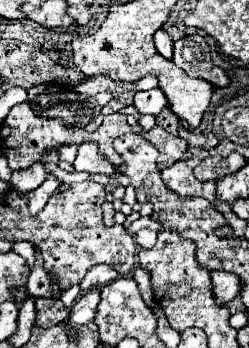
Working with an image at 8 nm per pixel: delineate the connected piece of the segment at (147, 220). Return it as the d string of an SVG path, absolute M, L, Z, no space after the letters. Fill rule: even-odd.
M140 217L140 219L138 219L138 221L134 221L134 223L132 223L132 225L130 225L126 231L128 231L128 233L134 237L134 235L136 235L140 229L144 228L148 228L153 231L160 231L162 225L158 225L158 223L156 223L152 217Z

